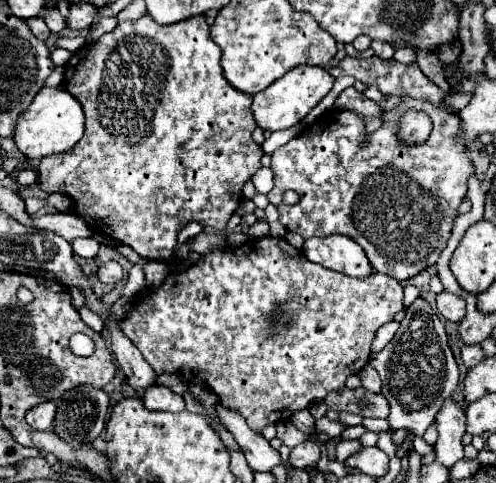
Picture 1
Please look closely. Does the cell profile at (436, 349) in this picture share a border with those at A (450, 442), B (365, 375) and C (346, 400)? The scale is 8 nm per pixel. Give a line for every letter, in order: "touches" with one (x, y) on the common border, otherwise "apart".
A: touches (440, 407)
B: touches (378, 374)
C: touches (387, 403)

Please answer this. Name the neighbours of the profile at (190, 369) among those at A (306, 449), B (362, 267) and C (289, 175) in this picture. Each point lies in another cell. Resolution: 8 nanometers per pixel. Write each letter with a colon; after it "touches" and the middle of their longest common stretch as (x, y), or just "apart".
A: apart
B: touches (332, 269)
C: touches (388, 276)

